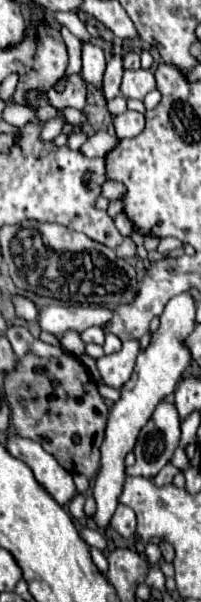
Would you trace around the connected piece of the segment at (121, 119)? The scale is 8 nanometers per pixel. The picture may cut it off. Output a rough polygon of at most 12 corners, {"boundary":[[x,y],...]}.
{"boundary":[[124,111],[114,117],[118,139],[136,137],[144,115]]}

